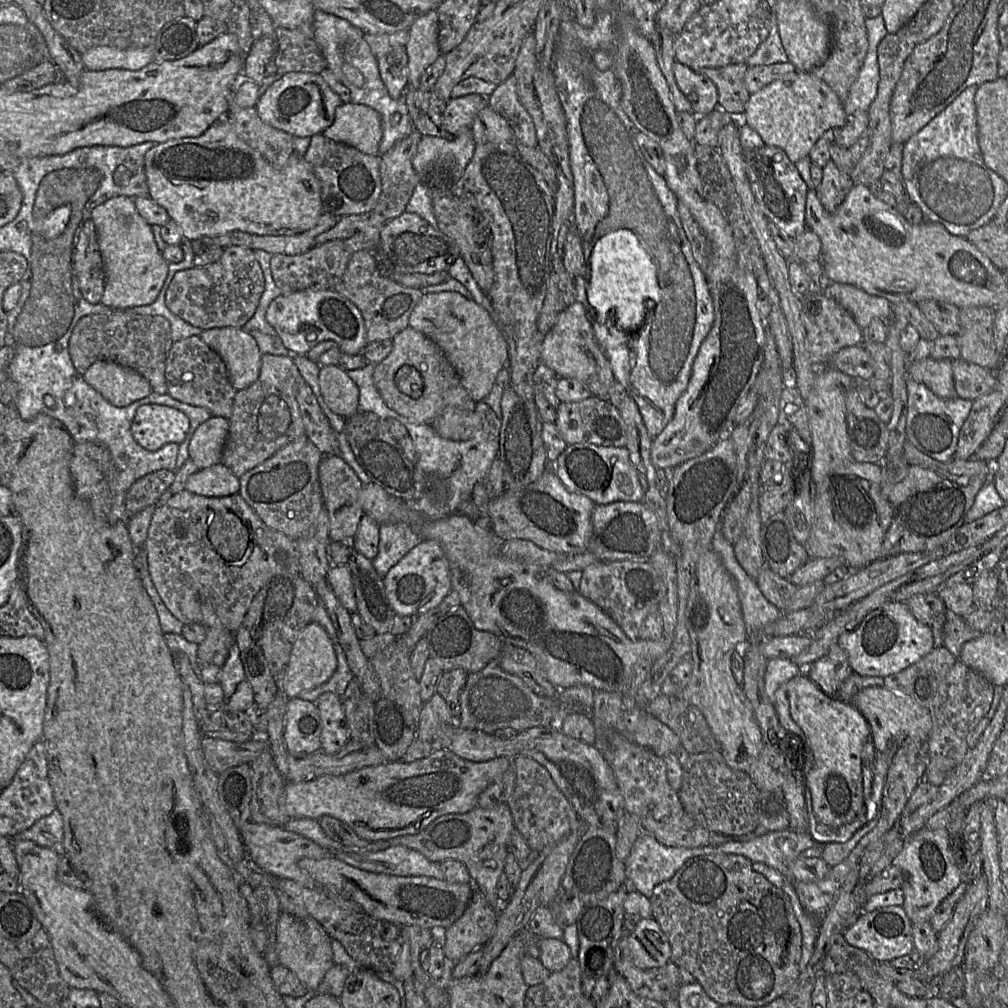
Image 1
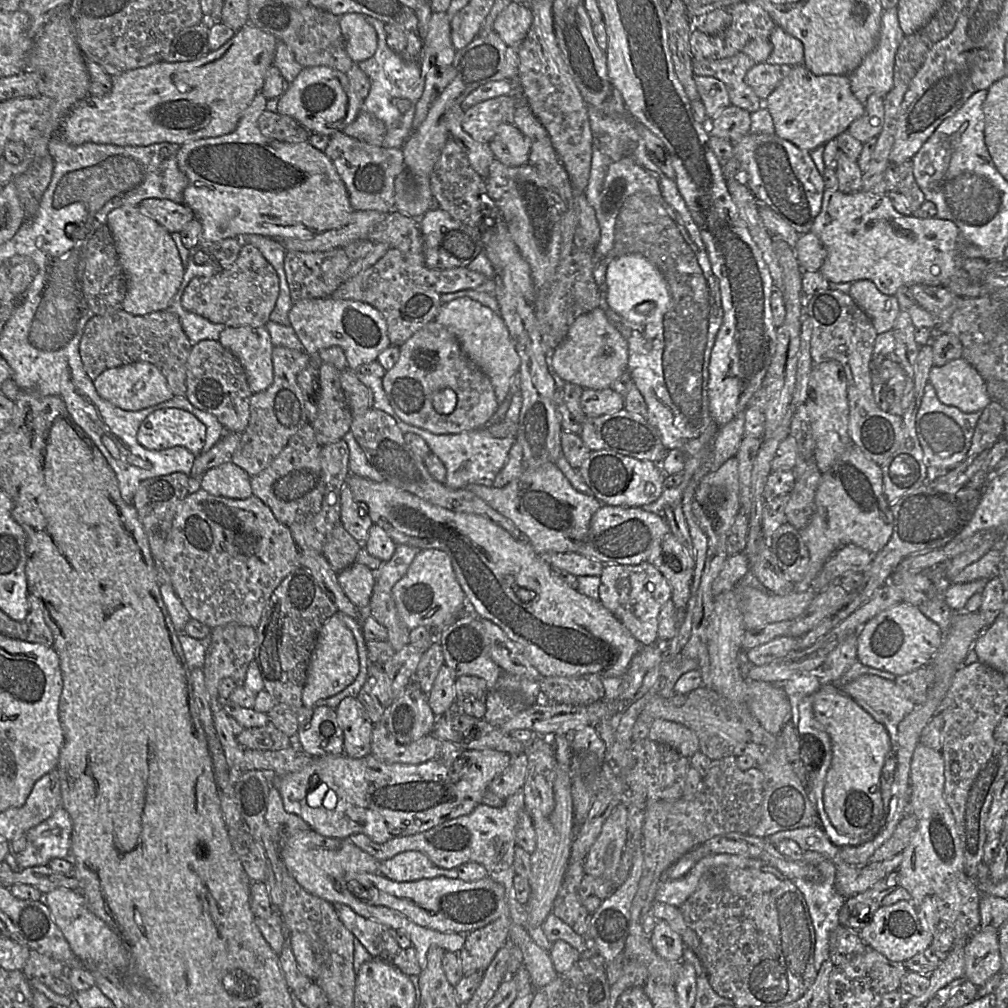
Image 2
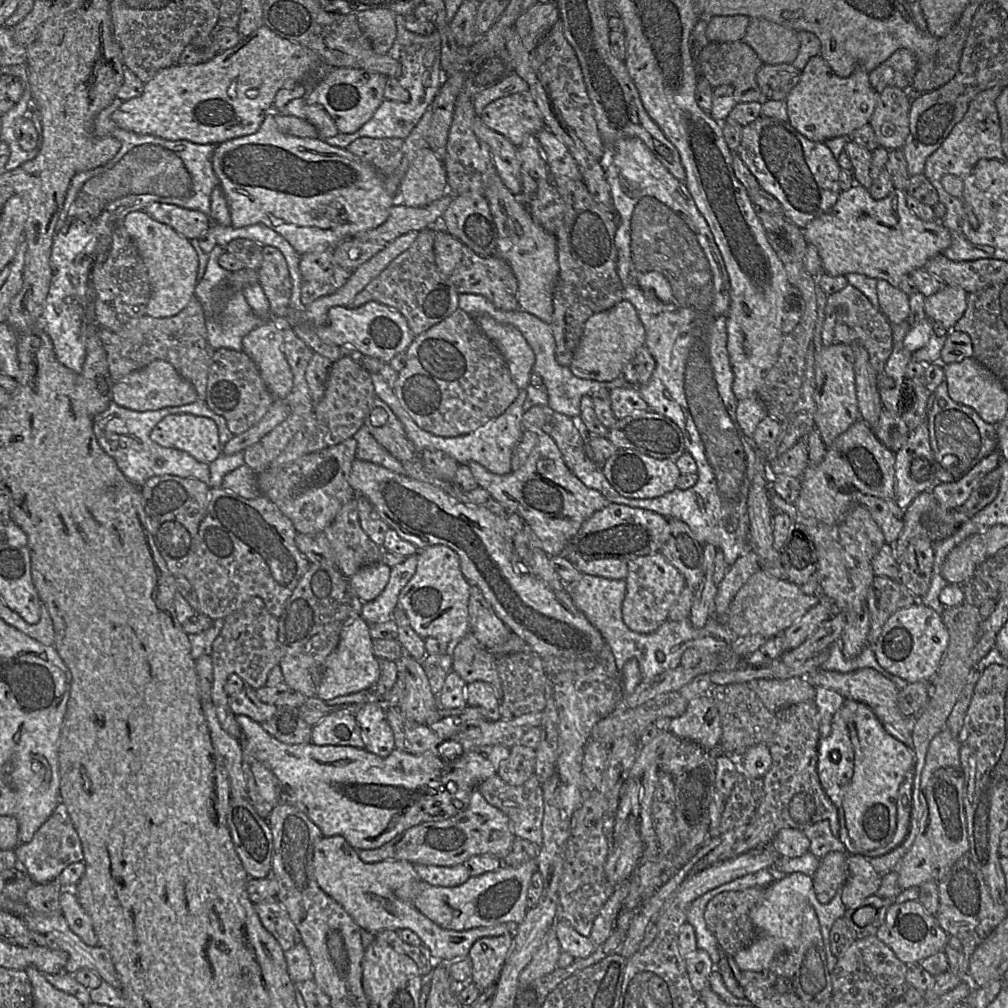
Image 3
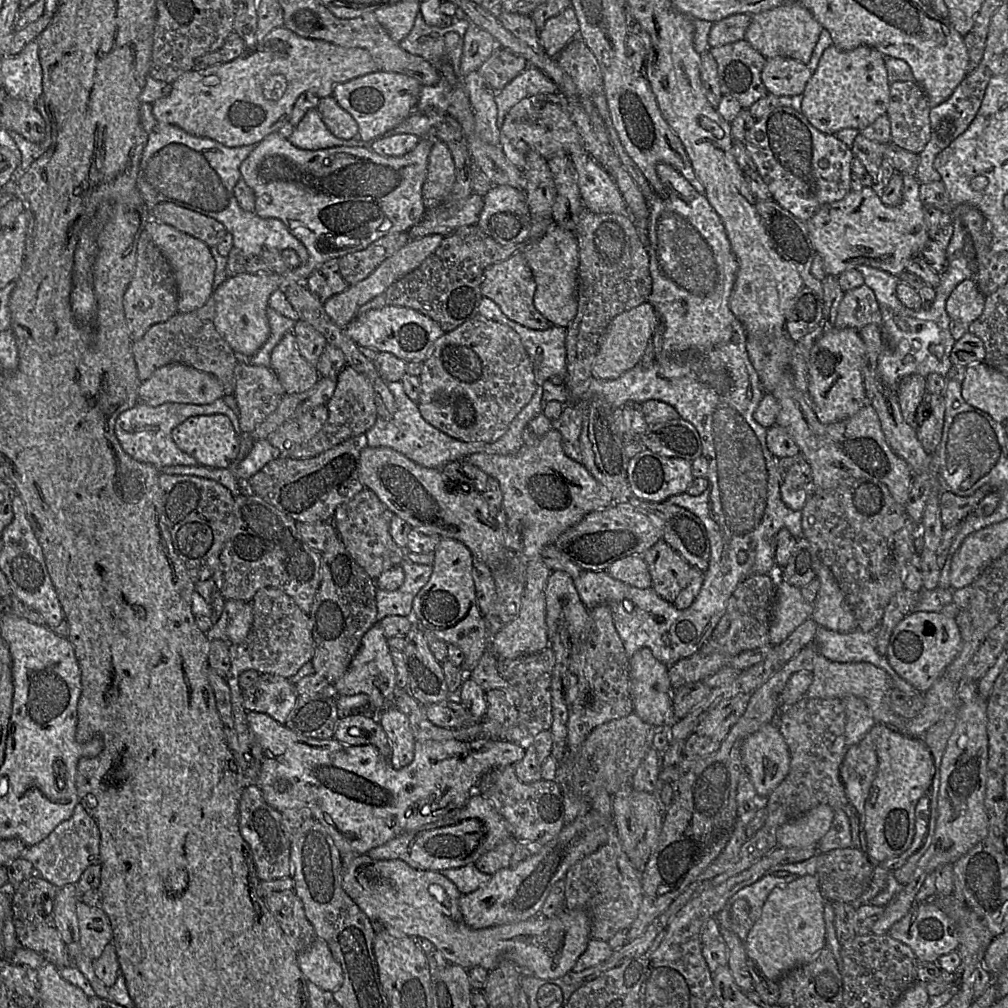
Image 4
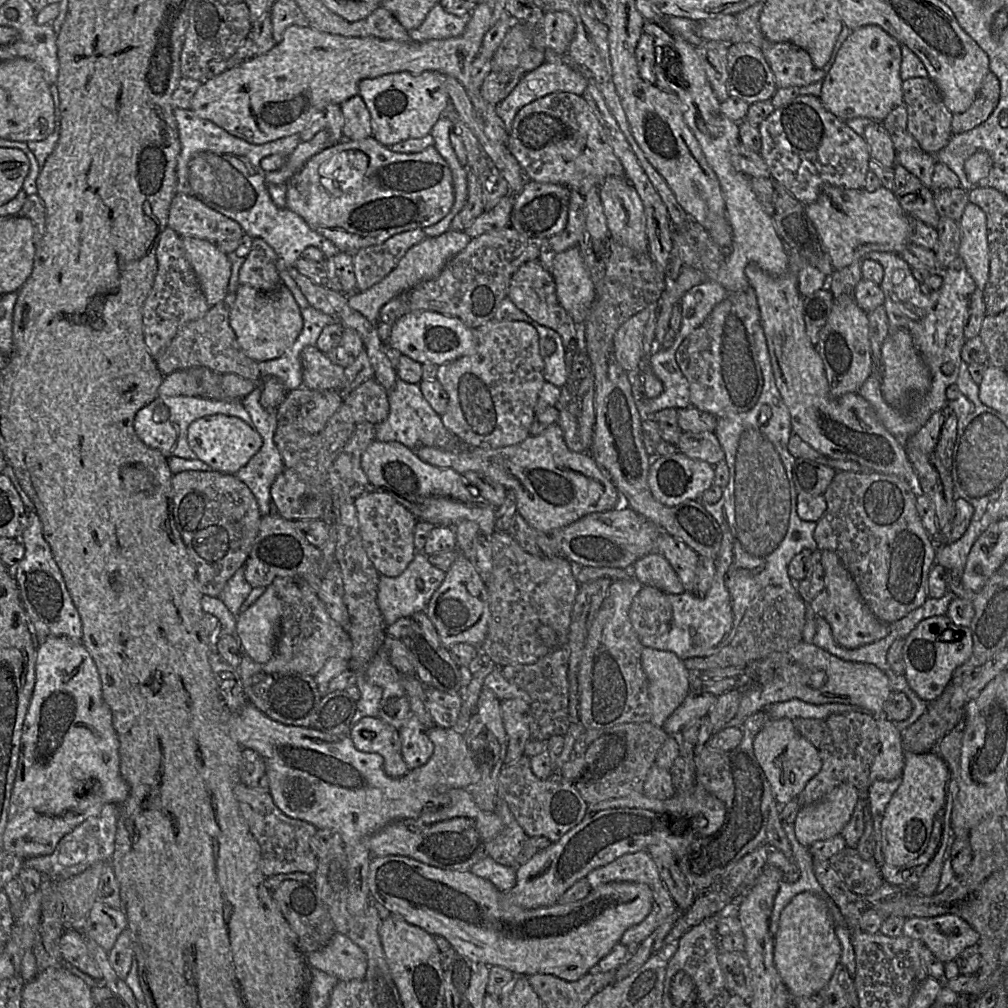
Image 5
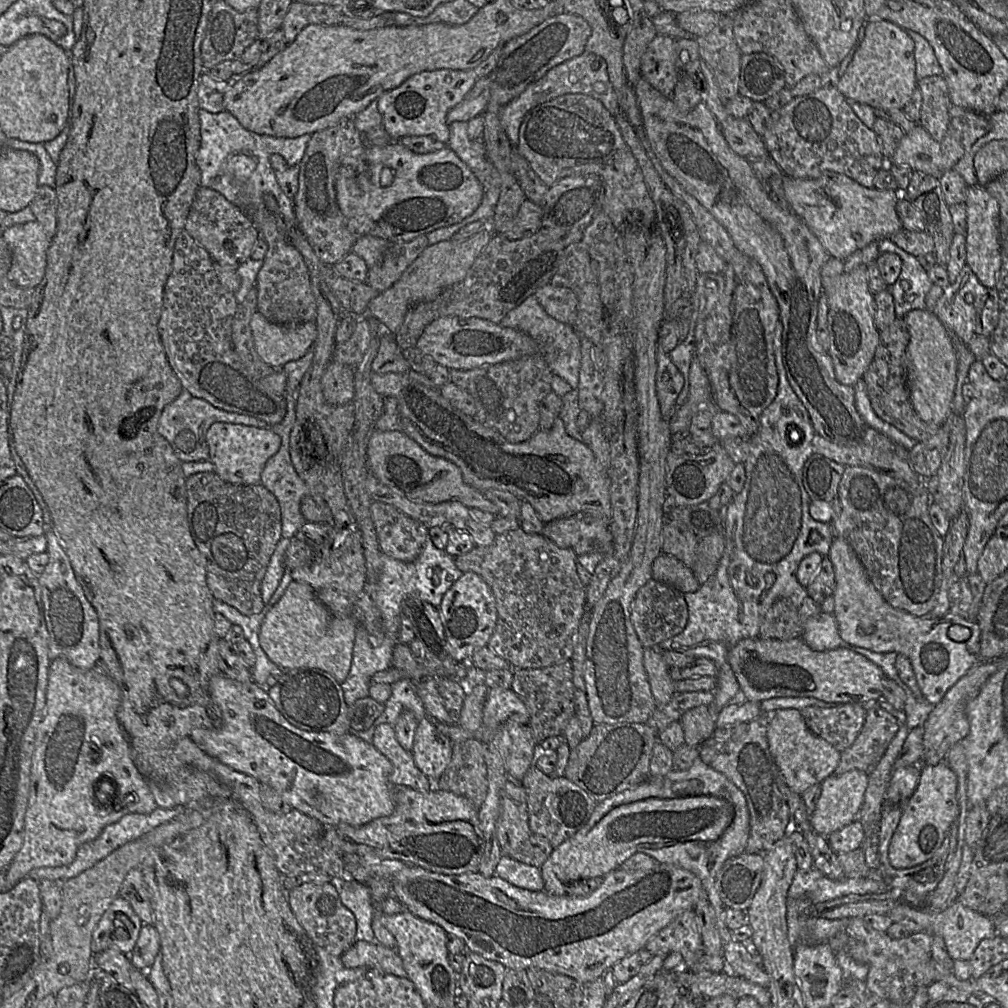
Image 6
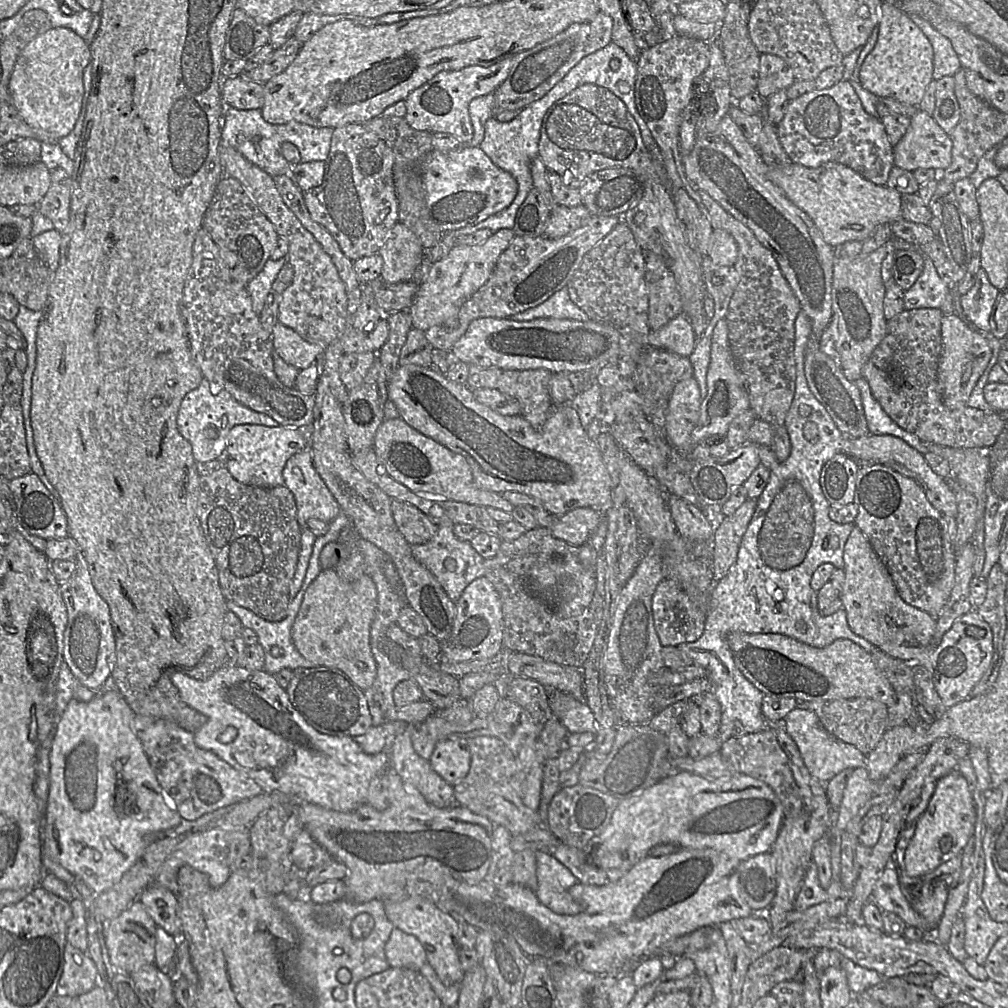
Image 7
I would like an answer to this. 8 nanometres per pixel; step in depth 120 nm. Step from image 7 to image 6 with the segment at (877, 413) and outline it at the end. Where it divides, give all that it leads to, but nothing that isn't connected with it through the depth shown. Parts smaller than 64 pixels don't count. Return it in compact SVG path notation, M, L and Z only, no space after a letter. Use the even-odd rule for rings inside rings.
M860 379L854 386L856 408L864 421L878 432L910 451L919 441L898 430L893 425L883 421L874 411L867 392L867 384Z

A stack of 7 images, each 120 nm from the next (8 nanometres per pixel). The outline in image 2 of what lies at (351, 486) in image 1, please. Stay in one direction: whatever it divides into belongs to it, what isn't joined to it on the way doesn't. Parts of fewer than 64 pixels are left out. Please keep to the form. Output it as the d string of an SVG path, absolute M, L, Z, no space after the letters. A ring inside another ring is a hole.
M347 483L341 491L340 523L360 543L368 539L369 530L374 524L367 508L356 500Z

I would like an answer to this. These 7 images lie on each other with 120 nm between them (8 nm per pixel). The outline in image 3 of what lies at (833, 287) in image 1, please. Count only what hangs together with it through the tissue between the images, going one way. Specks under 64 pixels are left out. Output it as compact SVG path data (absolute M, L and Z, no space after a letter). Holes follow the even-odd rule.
M877 280L878 309L891 325L902 323L910 313L910 296L885 280Z

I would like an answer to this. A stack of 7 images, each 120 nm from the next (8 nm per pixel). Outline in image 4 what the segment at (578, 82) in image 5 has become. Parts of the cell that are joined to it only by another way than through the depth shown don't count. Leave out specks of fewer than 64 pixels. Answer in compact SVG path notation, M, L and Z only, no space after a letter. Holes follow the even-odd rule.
M529 66L502 90L495 93L498 128L502 127L509 110L521 100L538 94L559 92L559 87L549 76L535 66Z

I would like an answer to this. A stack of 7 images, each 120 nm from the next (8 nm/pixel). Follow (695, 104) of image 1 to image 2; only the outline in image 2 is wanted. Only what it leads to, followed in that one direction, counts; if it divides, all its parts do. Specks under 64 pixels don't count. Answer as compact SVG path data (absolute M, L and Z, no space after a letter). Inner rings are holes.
M695 75L699 97L703 102L708 118L715 117L731 105L726 85L715 77Z

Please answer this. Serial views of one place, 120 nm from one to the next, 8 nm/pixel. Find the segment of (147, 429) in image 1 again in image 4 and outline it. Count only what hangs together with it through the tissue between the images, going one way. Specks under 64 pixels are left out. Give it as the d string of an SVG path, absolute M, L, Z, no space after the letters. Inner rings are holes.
M220 414L188 418L172 430L172 439L181 451L193 457L198 464L209 468L228 469L240 451L240 439L230 419Z

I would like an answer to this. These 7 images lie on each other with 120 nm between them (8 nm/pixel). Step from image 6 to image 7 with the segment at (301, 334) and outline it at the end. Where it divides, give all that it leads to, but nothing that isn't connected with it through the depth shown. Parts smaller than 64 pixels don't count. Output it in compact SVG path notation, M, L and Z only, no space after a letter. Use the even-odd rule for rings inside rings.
M276 323L272 330L274 354L299 370L319 360L325 347L304 340L294 330Z

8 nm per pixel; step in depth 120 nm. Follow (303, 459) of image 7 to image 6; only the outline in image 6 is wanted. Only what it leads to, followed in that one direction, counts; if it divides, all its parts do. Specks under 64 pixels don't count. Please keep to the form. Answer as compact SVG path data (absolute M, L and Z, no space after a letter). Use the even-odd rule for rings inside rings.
M285 389L281 394L287 403L287 412L284 419L278 424L269 425L268 429L272 430L281 437L281 446L265 464L261 473L260 483L268 489L277 499L281 510L282 538L291 539L295 537L306 520L301 511L301 500L309 495L309 489L296 472L289 453L290 434L295 423L295 394L288 393Z

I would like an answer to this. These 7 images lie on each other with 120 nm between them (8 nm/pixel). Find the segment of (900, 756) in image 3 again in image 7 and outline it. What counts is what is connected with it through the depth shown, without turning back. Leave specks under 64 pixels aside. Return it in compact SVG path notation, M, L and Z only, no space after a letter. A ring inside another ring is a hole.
M956 770L939 779L927 809L914 822L915 830L904 854L906 873L910 877L925 876L961 854L973 835L976 821L977 812L967 780Z

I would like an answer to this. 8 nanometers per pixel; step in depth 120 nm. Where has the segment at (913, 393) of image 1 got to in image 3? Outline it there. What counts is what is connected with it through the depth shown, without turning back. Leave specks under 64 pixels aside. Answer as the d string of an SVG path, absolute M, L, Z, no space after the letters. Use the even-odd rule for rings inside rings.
M945 381L935 389L933 395L927 426L936 461L936 483L950 483L962 478L983 458L999 449L997 426L984 421L974 409L953 401Z

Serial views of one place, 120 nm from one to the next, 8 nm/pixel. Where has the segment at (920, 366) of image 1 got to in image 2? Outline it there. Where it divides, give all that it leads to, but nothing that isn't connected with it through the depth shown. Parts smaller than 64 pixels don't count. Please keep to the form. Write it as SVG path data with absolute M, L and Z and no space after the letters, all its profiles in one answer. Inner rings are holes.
M963 358L949 361L943 366L933 366L929 373L929 383L942 403L957 407L965 413L980 413L992 402L986 390L986 380Z

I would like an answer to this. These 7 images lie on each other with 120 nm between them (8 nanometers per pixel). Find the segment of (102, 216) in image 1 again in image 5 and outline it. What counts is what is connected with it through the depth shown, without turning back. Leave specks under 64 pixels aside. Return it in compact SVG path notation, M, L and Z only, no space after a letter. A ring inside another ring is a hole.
M183 237L183 245L208 305L224 301L232 269L228 256L204 239Z

